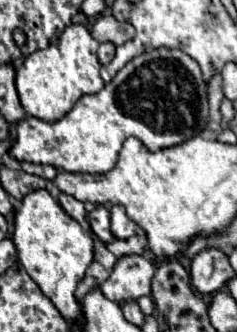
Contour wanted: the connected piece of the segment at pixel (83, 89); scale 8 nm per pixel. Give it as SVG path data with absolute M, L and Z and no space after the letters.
M72 24L62 32L58 44L52 44L46 50L36 50L24 58L16 68L16 90L26 114L44 122L56 122L72 110L80 96L100 92L104 82L100 78L100 62L96 52L98 40L92 38L88 28Z

